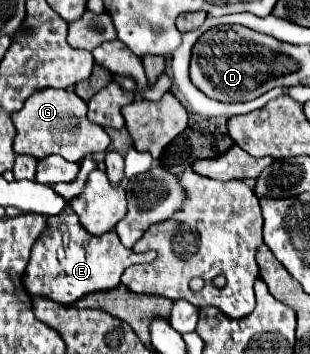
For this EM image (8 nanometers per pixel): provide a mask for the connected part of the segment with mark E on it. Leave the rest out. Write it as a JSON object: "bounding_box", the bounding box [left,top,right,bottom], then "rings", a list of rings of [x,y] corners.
{"bounding_box":[23,207,155,303],"rings":[[[65,207],[61,211],[61,215],[55,215],[55,217],[47,217],[47,229],[45,233],[35,241],[33,245],[33,251],[31,251],[31,261],[27,265],[27,271],[23,275],[23,285],[25,289],[31,293],[31,295],[45,295],[57,303],[73,303],[77,299],[81,299],[83,295],[87,293],[93,293],[93,291],[107,291],[107,289],[113,289],[121,283],[121,275],[123,271],[129,267],[129,265],[135,265],[135,263],[151,263],[155,259],[155,251],[147,251],[147,253],[135,253],[127,247],[123,247],[123,243],[117,239],[117,233],[111,231],[111,233],[105,233],[105,235],[91,235],[83,229],[83,225],[79,223],[77,215]]]}

